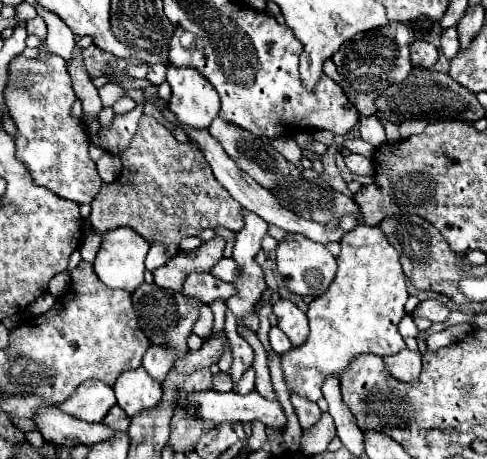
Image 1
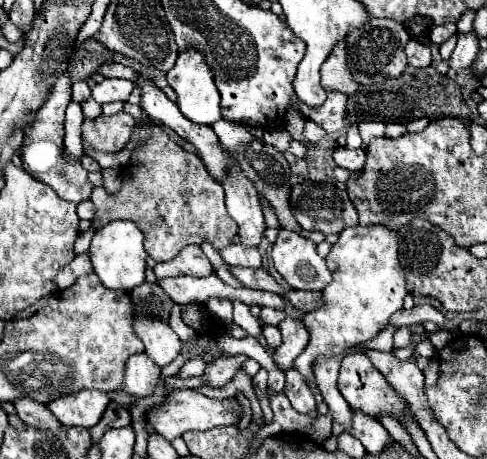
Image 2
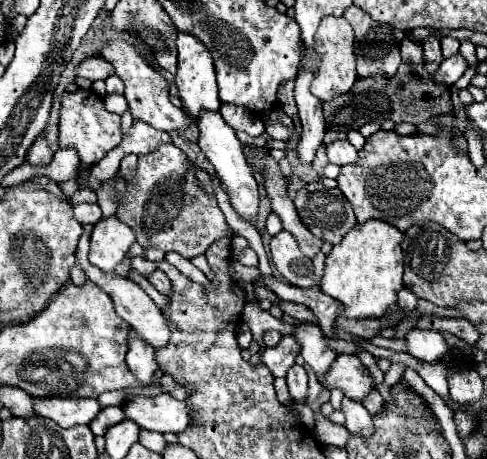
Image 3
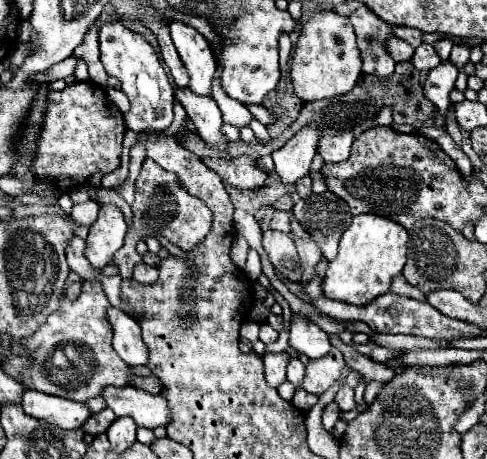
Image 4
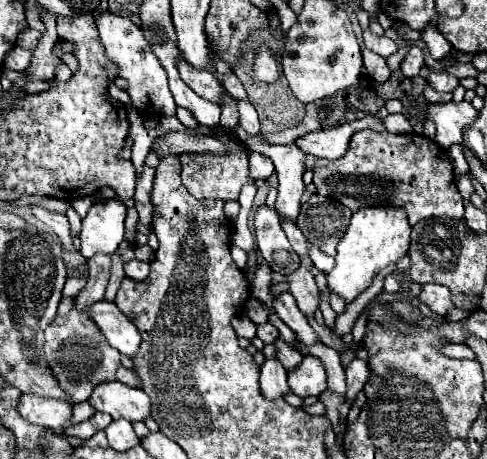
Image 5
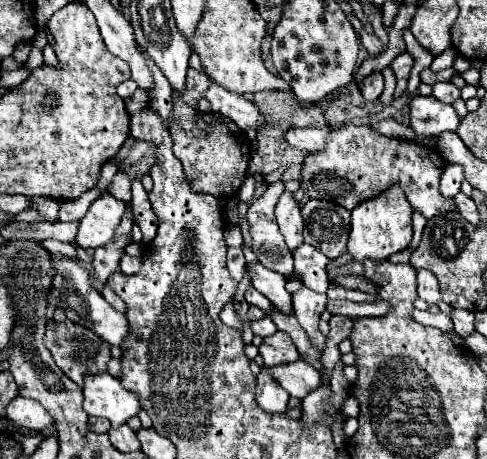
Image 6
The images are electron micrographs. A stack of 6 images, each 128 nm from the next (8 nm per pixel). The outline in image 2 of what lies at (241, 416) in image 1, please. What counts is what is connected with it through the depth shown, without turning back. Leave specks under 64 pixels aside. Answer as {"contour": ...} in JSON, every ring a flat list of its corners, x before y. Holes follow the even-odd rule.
{"contour":[[174,390,174,394,168,394,168,400,164,400,164,404,146,410,146,420,152,424,152,428,156,428,158,434,172,442,176,436,182,436,188,430,210,430,216,426,236,424,236,402,212,400,196,390]]}

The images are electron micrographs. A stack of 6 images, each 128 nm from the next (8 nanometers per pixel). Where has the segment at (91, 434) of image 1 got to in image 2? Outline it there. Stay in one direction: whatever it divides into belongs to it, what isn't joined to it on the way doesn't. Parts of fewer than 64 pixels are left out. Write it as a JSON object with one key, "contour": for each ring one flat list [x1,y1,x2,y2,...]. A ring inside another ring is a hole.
{"contour":[[28,398,14,400,12,404,16,408,18,418,24,424,34,426,34,428,46,428,46,430,52,430,52,432,56,432,60,428,60,422,50,414,50,410,44,404,38,404,38,402,28,400]]}

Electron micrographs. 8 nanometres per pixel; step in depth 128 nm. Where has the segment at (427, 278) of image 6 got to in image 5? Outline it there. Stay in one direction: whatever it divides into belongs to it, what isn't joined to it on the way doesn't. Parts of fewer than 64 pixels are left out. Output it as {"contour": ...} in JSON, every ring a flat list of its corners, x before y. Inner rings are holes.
{"contour":[[422,284,420,290,420,302,424,302,426,306,430,306,436,314,446,316,448,308,452,308,452,294,448,292,448,288,440,286,440,284]]}

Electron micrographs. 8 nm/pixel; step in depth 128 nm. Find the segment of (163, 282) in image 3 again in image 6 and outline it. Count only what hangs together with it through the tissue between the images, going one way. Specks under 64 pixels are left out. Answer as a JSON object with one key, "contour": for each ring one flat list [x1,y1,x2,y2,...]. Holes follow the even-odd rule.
{"contour":[[122,254,122,258,120,258,120,270,124,274,136,274,140,270,140,258,132,258,128,254]]}

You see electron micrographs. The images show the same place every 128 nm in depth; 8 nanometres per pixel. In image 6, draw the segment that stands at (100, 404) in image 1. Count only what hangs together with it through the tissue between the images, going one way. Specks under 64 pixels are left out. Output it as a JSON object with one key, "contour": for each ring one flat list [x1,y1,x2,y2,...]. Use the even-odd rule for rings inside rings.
{"contour":[[16,396,6,406,6,418,16,426,28,428,34,432,42,432,54,422,54,418,44,410,44,406,40,406,40,402,32,398,22,398,22,396]]}

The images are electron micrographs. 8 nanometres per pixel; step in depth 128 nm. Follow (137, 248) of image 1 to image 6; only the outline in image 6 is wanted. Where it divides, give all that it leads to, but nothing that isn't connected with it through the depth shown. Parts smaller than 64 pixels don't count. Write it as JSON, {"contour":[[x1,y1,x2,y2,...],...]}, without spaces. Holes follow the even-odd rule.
{"contour":[[108,192,96,198,90,204,88,214,80,220,80,228,76,236,78,246,86,250,86,248,100,248,108,244,116,232,116,226,124,216,124,210,126,204,116,200]]}

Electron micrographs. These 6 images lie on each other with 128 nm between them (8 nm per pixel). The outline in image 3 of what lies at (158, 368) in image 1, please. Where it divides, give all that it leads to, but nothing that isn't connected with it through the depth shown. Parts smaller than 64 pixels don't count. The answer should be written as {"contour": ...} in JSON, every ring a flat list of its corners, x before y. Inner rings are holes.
{"contour":[[82,234,82,236,80,236,80,242,78,242,78,246,76,246,76,264,84,270,86,278,88,278,90,282,94,282,96,286,100,286,100,288,112,298,116,314,122,316,150,346,154,346,154,348,166,346,166,344,168,344,168,338,170,338,170,330,168,330,168,326,166,326,166,318,162,316,160,308,158,308,158,306,152,302,152,298,150,298,138,284,134,284,132,280,122,278,122,276,108,276,106,272,100,272,100,268,92,266,92,264,88,262,88,248,90,248,90,236,88,236,88,234]]}

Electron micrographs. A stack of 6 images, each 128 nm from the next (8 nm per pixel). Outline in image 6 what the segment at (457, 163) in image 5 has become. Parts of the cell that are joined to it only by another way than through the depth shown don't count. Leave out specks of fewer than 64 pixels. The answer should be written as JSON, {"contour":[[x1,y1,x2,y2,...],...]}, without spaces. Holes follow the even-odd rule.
{"contour":[[448,164,440,178,440,194,446,198,452,198,460,192,460,184,464,180,464,170,458,164]]}

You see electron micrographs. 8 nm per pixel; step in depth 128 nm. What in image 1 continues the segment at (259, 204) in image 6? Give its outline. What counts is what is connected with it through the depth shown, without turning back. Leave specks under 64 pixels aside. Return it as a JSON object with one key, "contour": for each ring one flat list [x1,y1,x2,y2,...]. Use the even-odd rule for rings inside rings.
{"contour":[[288,234,276,248,276,266,284,278,286,288,300,296,320,296,332,282,336,274,336,258,326,250,324,244,316,244,306,236]]}

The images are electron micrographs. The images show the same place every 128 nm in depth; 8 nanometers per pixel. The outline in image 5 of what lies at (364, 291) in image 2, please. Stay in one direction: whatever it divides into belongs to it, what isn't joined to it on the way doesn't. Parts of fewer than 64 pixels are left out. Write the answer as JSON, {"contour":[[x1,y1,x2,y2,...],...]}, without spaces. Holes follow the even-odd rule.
{"contour":[[374,206,374,208,360,208,348,226,348,232,338,244,336,266,328,274,328,288,342,296,346,302,352,302,360,292,364,292,372,278,388,264,398,262,410,246,410,224,406,218,404,208,392,206]]}

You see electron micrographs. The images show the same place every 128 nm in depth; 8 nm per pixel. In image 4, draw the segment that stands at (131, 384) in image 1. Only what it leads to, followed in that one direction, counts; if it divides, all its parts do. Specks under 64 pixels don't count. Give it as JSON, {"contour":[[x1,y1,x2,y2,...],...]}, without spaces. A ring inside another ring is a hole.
{"contour":[[108,308,106,310,106,318,112,324,112,346,118,352,118,356,128,364,128,366,138,366,138,364,146,364,148,360,148,348,142,342,140,336,140,326,138,322,124,314,120,308]]}

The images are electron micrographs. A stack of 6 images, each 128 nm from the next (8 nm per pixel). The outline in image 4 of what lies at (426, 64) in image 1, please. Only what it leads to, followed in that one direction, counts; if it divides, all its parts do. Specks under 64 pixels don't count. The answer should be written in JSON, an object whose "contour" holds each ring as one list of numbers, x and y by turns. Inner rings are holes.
{"contour":[[390,36,388,38,388,54,396,60,396,62,406,62,412,58,414,54,414,48,410,44,406,44,404,40,396,38,396,36]]}

